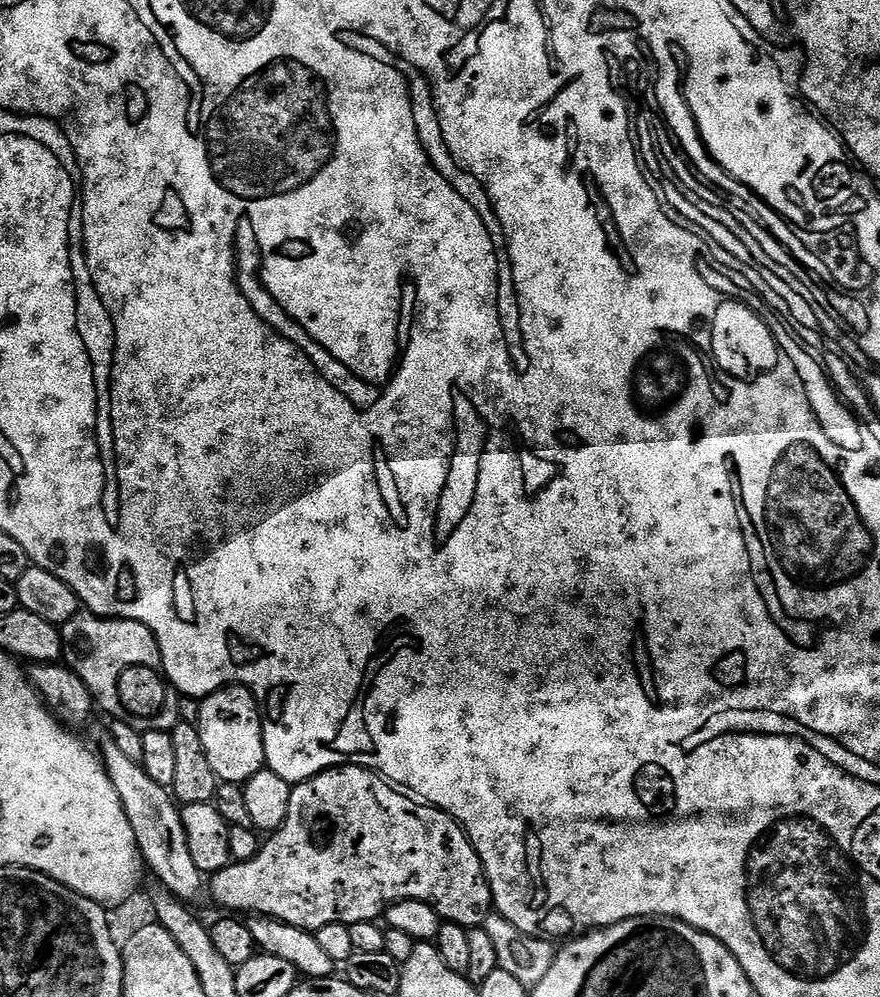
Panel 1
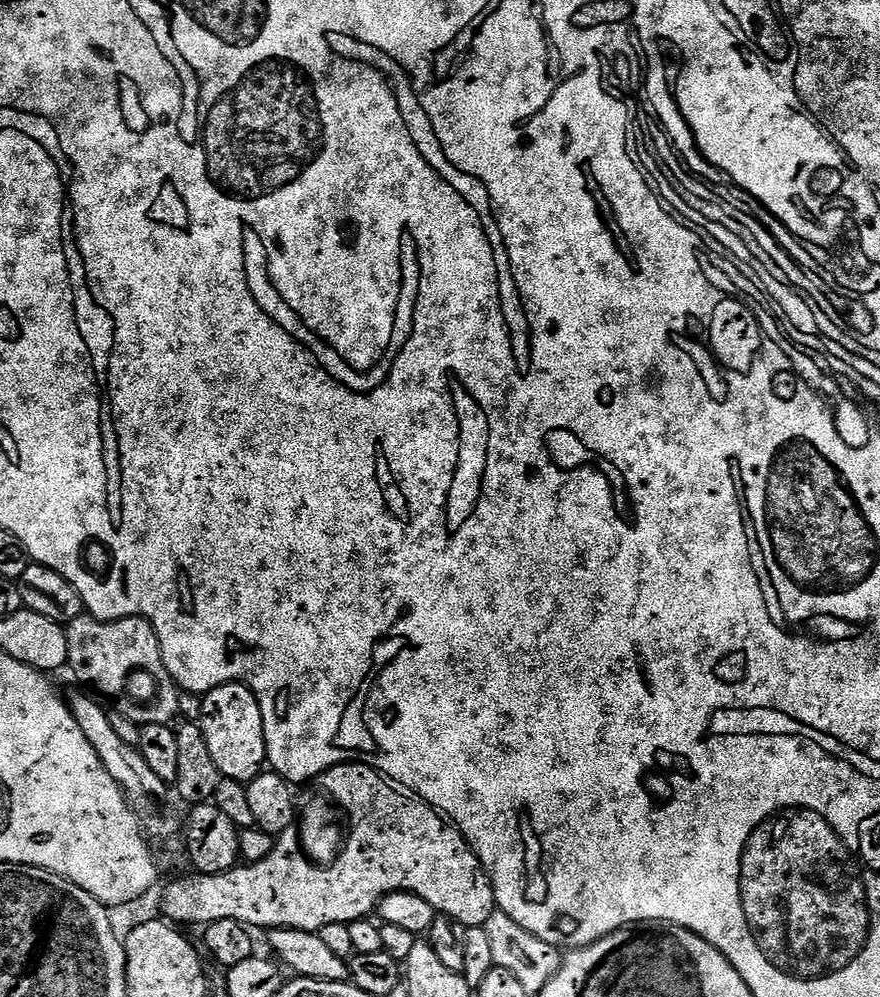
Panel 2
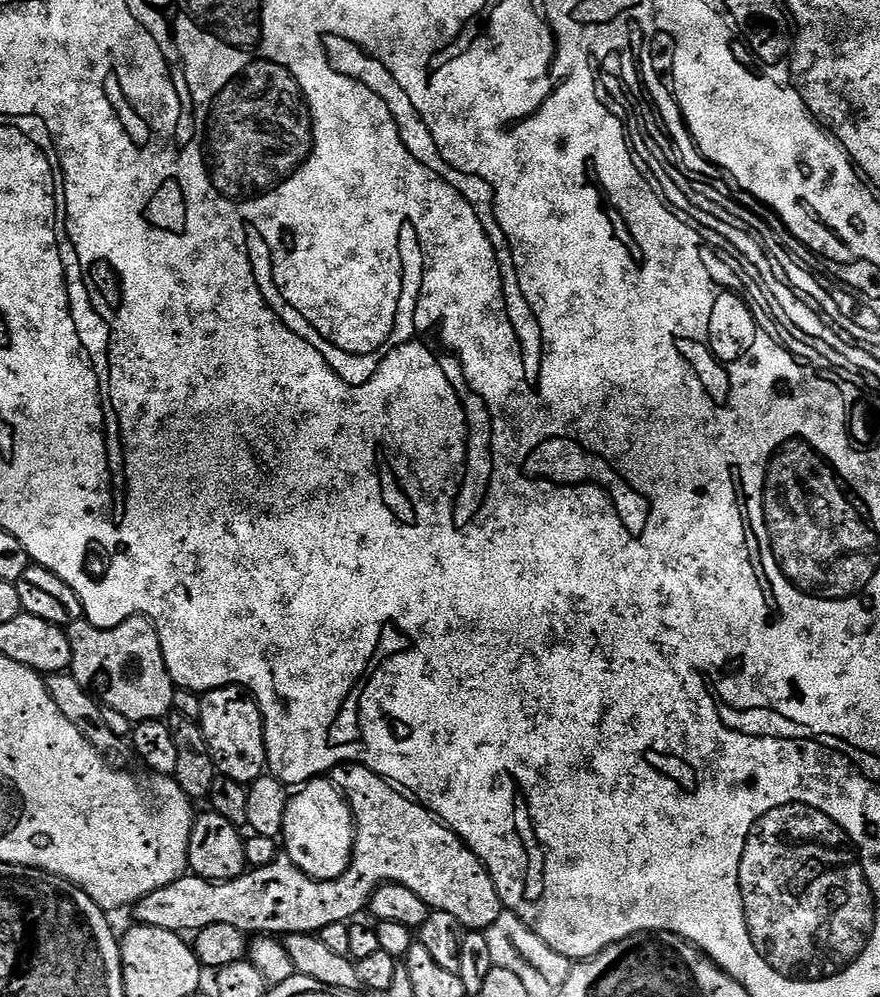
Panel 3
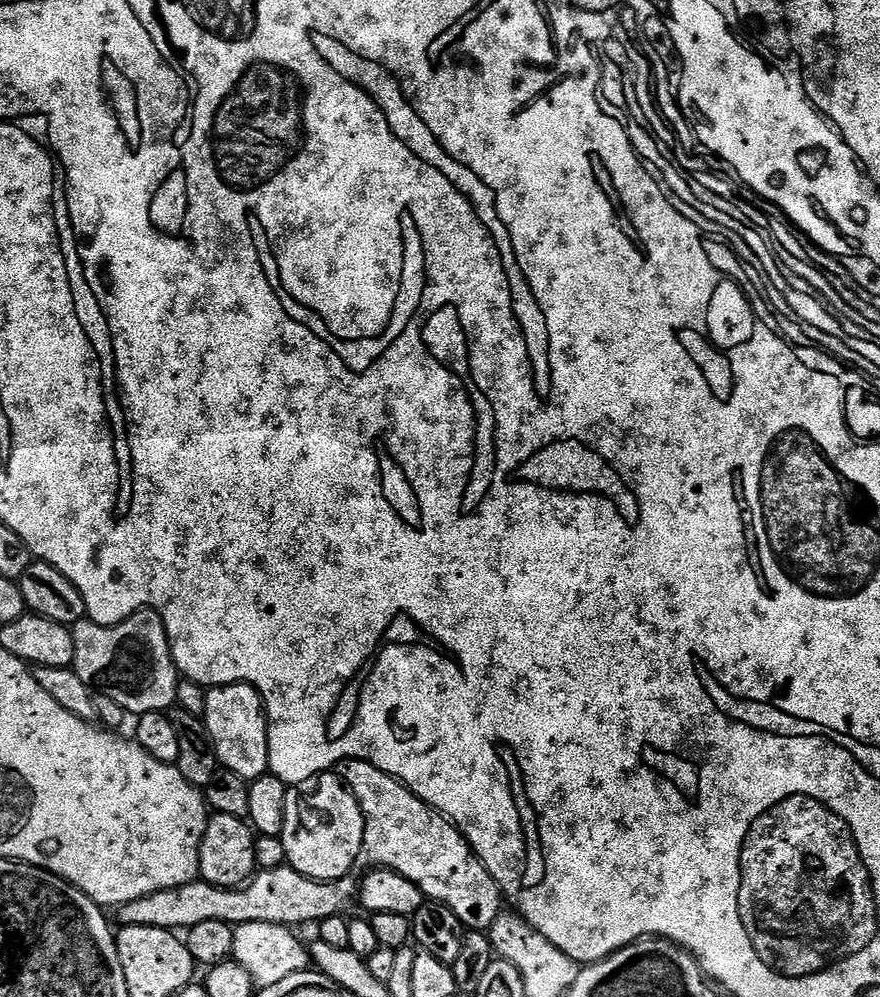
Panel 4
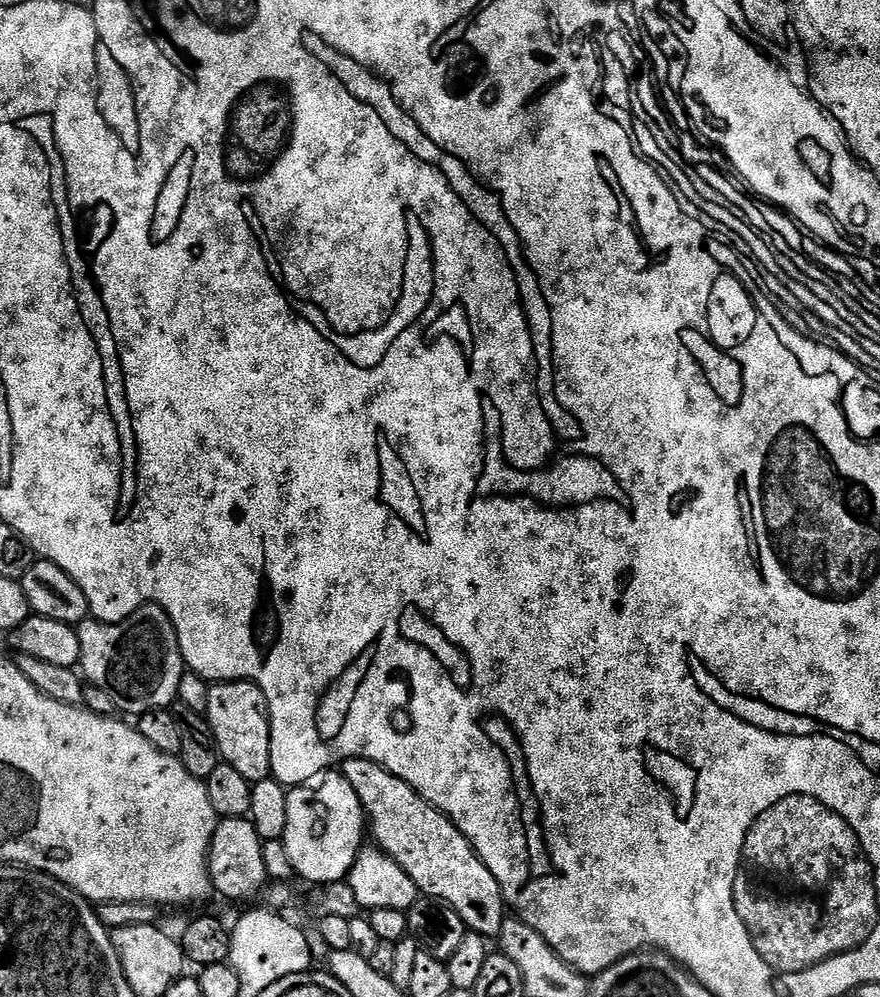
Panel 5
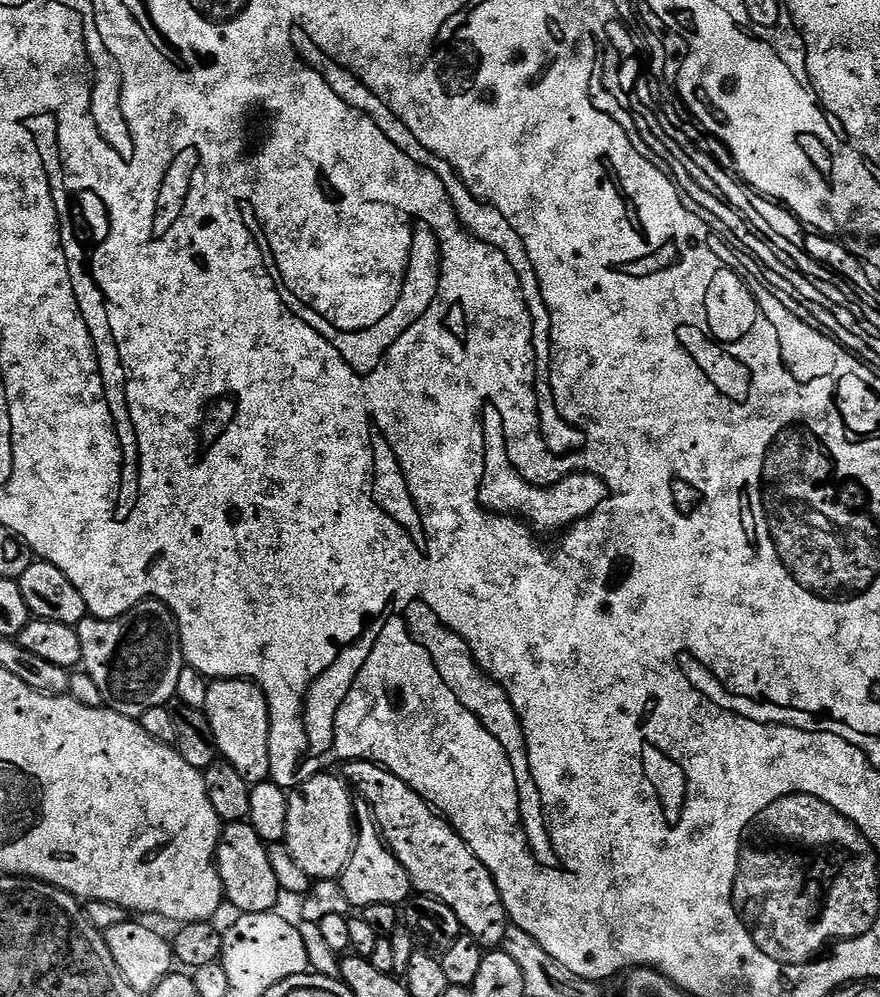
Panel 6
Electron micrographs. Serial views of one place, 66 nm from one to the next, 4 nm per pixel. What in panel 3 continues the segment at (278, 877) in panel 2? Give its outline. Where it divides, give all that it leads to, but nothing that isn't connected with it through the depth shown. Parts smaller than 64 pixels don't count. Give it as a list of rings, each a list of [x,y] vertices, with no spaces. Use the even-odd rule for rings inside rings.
[[[342,764],[339,768],[332,769],[330,776],[335,785],[341,789],[347,797],[347,801],[351,804],[352,812],[355,815],[355,846],[352,852],[352,861],[349,863],[349,868],[346,869],[337,880],[316,880],[304,873],[298,866],[292,864],[292,861],[287,858],[278,858],[272,864],[267,864],[261,868],[252,868],[245,872],[243,876],[239,876],[233,880],[207,880],[195,874],[185,874],[174,882],[170,882],[170,886],[162,886],[162,890],[154,890],[154,894],[146,894],[146,898],[139,900],[139,902],[134,905],[134,912],[136,912],[136,918],[134,918],[135,923],[154,926],[158,930],[170,930],[171,932],[179,932],[181,934],[195,934],[201,932],[206,926],[214,926],[214,922],[222,923],[225,926],[238,926],[238,930],[242,930],[245,934],[271,934],[276,938],[298,936],[301,934],[318,934],[326,926],[334,926],[334,922],[355,921],[357,917],[367,909],[374,893],[384,887],[384,885],[403,884],[405,888],[418,894],[418,898],[422,898],[427,902],[429,909],[445,912],[446,914],[454,914],[454,918],[458,918],[458,922],[464,925],[465,929],[487,930],[487,928],[492,925],[494,918],[498,918],[498,914],[502,911],[500,895],[494,886],[492,876],[485,870],[482,861],[468,849],[467,844],[465,844],[435,812],[431,812],[429,808],[425,808],[419,800],[413,798],[411,795],[405,794],[399,787],[393,786],[378,773],[371,772],[364,764]]]

